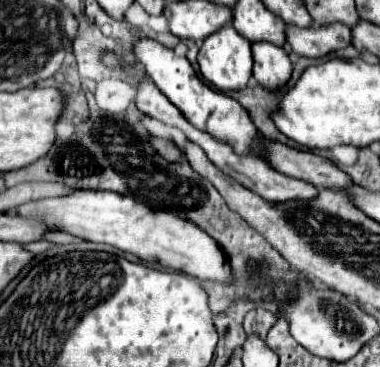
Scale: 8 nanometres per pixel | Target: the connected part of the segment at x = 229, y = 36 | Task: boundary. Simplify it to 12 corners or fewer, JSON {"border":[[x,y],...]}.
{"border":[[230,23],[198,51],[200,73],[220,91],[252,77],[250,41]]}

